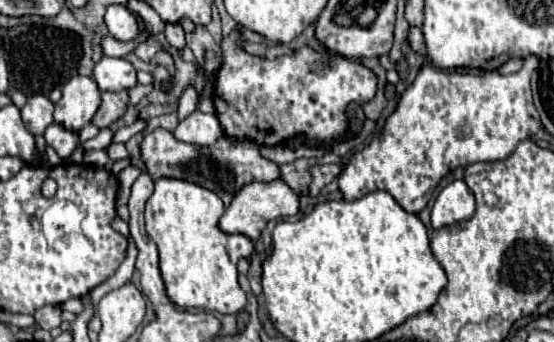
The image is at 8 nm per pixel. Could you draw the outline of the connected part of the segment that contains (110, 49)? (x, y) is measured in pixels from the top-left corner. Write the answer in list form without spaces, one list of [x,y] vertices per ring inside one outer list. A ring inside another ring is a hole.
[[[140,32],[140,38],[136,38],[136,42],[116,42],[116,38],[112,36],[104,36],[102,38],[102,50],[104,50],[104,56],[110,56],[110,58],[122,58],[130,52],[134,52],[142,42],[148,40],[148,32]]]

